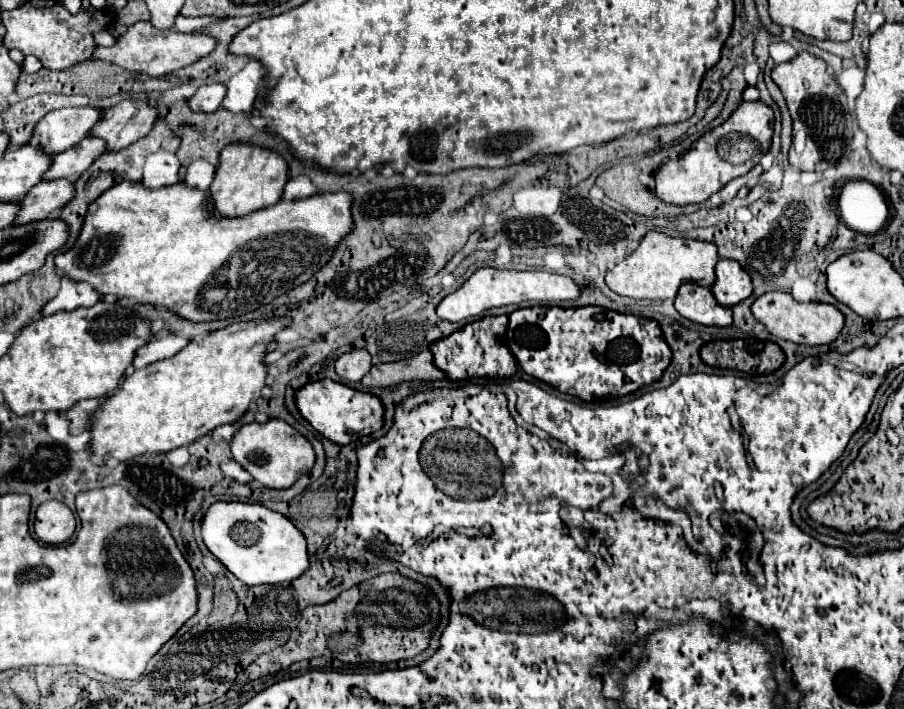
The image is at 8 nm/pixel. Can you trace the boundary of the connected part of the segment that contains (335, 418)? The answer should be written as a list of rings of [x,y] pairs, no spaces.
[[[321,379],[307,383],[301,387],[295,395],[295,403],[301,411],[301,415],[327,439],[339,443],[339,445],[349,445],[357,441],[359,437],[371,435],[379,429],[383,429],[383,415],[385,407],[381,399],[373,393],[351,389],[343,383],[335,383],[331,379]]]

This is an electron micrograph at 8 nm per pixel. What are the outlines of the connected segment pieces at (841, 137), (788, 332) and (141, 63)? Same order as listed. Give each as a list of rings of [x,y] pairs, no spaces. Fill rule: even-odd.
[[[803,51],[795,59],[777,65],[771,77],[783,91],[793,117],[793,145],[789,149],[789,163],[801,171],[825,171],[833,167],[845,151],[847,97],[837,79],[827,71],[827,63]]]
[[[773,291],[773,293],[761,295],[753,303],[751,309],[753,309],[753,315],[757,317],[757,321],[763,323],[773,337],[793,341],[799,345],[829,345],[839,337],[839,333],[845,325],[845,317],[835,305],[819,303],[819,301],[799,303],[789,293],[783,293],[783,291]]]
[[[141,21],[137,25],[131,25],[129,31],[123,37],[119,37],[113,47],[97,47],[93,57],[111,61],[127,71],[145,73],[149,77],[161,77],[171,71],[183,69],[183,67],[191,65],[193,61],[199,61],[201,57],[209,55],[215,49],[215,45],[217,45],[217,41],[213,41],[213,37],[209,37],[207,33],[187,35],[187,33],[179,33],[175,29],[161,31],[161,29],[155,29],[149,21]]]

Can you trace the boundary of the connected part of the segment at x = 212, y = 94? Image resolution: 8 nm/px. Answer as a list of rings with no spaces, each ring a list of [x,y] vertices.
[[[215,83],[215,85],[203,85],[197,89],[197,93],[189,99],[189,107],[193,111],[203,111],[203,113],[213,113],[219,109],[221,101],[225,99],[225,85]]]

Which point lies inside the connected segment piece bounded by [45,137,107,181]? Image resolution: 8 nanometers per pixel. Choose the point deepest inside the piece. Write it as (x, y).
(70, 164)

